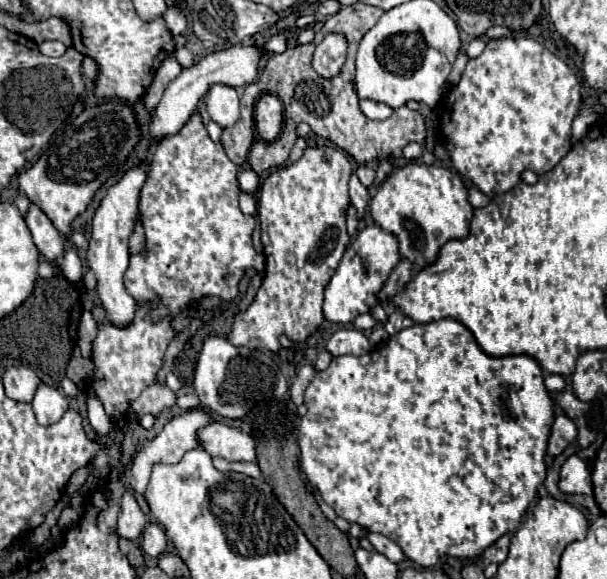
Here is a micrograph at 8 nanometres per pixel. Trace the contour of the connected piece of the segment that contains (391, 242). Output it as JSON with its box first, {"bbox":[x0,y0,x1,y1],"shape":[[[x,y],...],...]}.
{"bbox":[323,226,399,324],"shape":[[[381,226],[363,228],[357,238],[347,246],[337,270],[329,278],[325,286],[323,300],[323,316],[335,324],[351,324],[357,314],[369,312],[369,308],[377,302],[377,294],[387,282],[391,270],[399,264],[399,240],[395,234],[385,232]]]}

